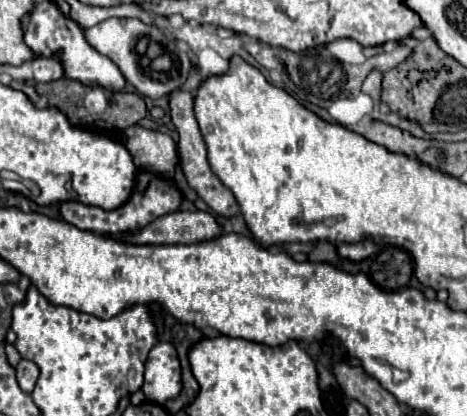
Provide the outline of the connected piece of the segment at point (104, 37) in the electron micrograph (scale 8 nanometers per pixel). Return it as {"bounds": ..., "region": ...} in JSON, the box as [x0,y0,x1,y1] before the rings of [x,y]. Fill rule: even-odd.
{"bounds":[84,17,190,99],"region":[[[110,17],[100,21],[98,25],[84,29],[86,41],[102,55],[112,59],[126,81],[134,85],[140,95],[158,99],[182,87],[190,71],[190,59],[184,51],[180,51],[178,43],[160,27],[146,25],[140,19],[118,19]]]}

